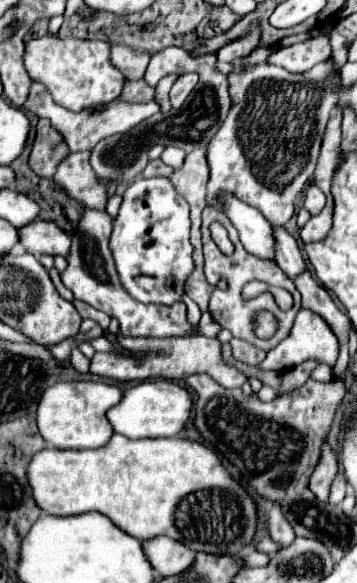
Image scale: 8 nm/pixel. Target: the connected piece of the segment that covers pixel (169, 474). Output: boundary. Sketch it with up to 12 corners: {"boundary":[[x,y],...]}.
{"boundary":[[114,435],[42,449],[50,515],[100,511],[140,541],[238,555],[254,497],[218,451]]}

